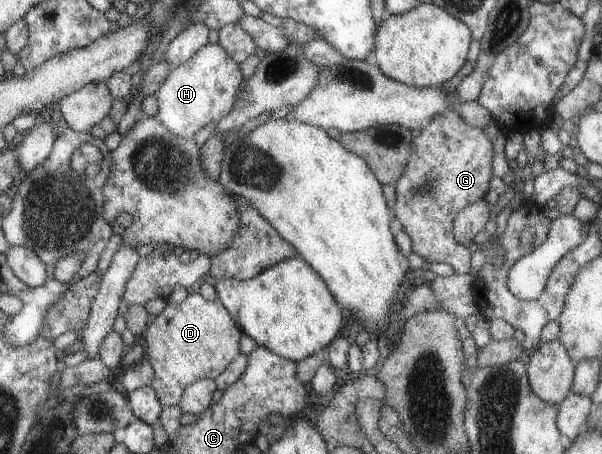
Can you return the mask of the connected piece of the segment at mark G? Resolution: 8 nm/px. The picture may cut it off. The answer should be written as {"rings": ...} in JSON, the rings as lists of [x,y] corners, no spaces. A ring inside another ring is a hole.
{"rings":[[[451,108],[449,111],[443,111],[442,113],[434,115],[432,121],[428,125],[425,125],[420,131],[414,132],[413,134],[412,141],[410,142],[411,150],[407,166],[405,167],[403,174],[396,180],[394,184],[396,186],[396,202],[393,204],[394,209],[392,210],[392,214],[397,217],[397,220],[402,224],[404,231],[411,237],[413,247],[412,252],[419,254],[421,258],[425,258],[425,260],[431,263],[444,262],[445,264],[450,264],[457,273],[469,273],[471,252],[469,251],[468,247],[460,245],[454,239],[454,234],[452,233],[451,227],[455,217],[461,212],[461,209],[464,209],[467,205],[472,205],[474,202],[480,201],[484,198],[485,193],[487,192],[489,183],[493,178],[493,142],[491,142],[491,138],[487,136],[483,129],[469,126],[461,118],[461,116],[459,116],[459,113],[455,108]]]}

